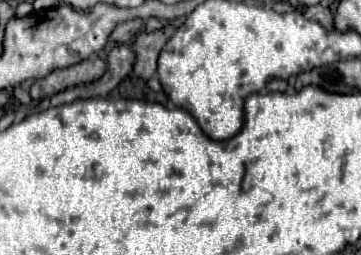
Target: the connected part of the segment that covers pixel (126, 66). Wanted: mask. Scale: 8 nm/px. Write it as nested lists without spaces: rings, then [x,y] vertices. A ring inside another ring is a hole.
[[[117,45],[111,49],[109,53],[109,61],[107,61],[107,73],[89,85],[79,85],[79,87],[69,87],[53,97],[43,99],[39,105],[35,105],[31,109],[31,113],[39,113],[39,111],[47,111],[51,107],[61,107],[67,103],[73,103],[77,99],[95,99],[95,97],[107,97],[131,71],[135,65],[135,51],[131,45]]]

